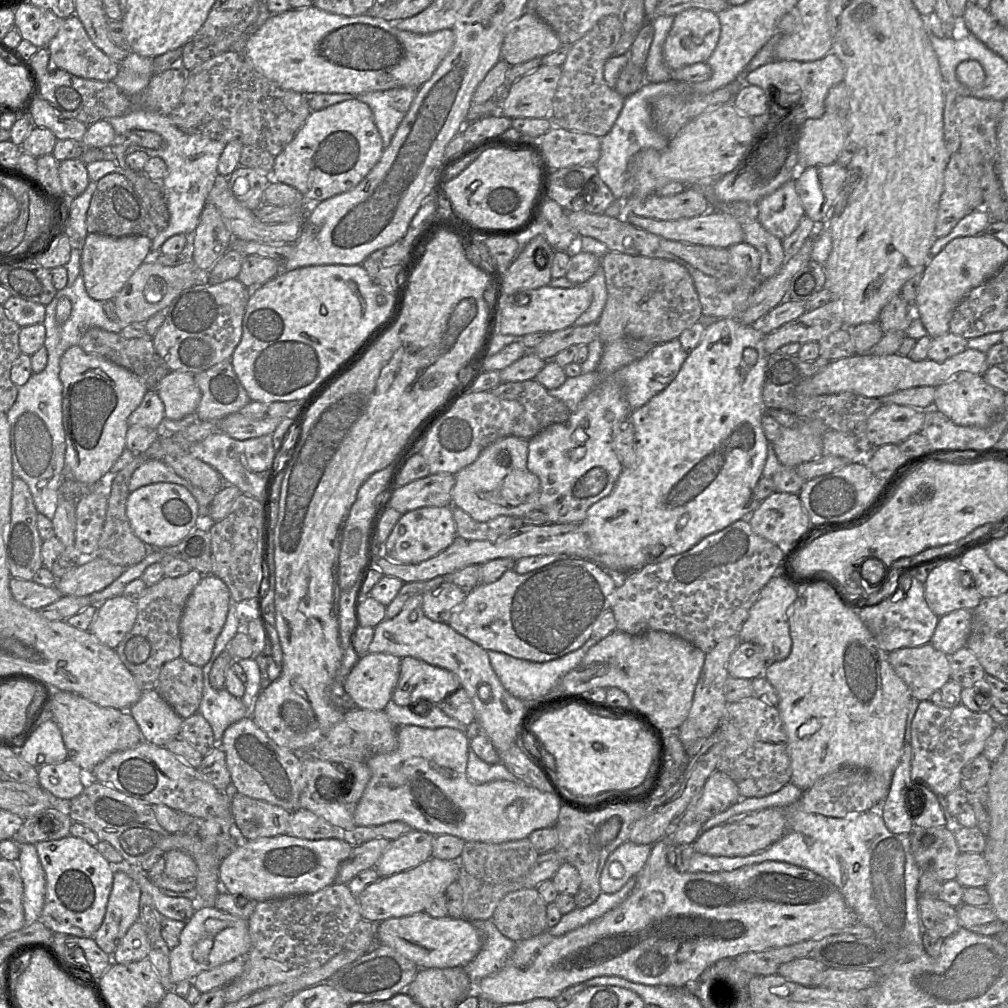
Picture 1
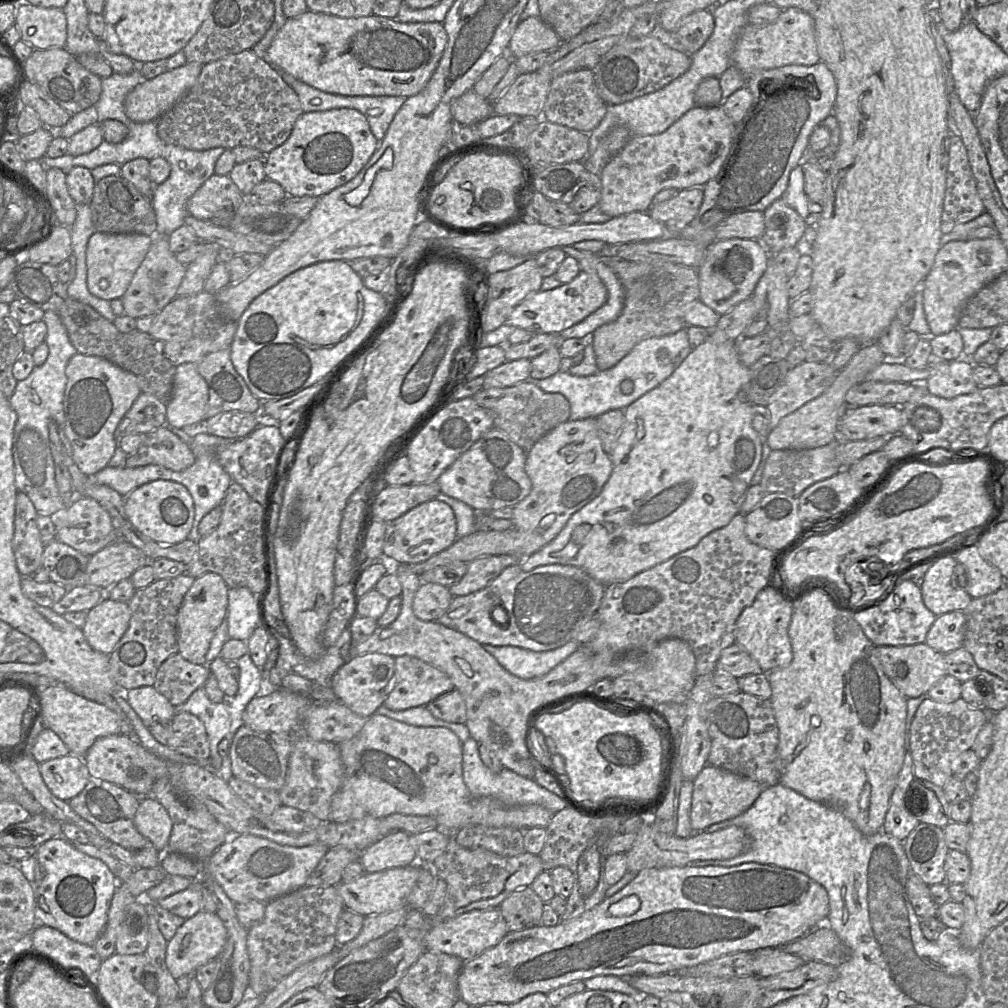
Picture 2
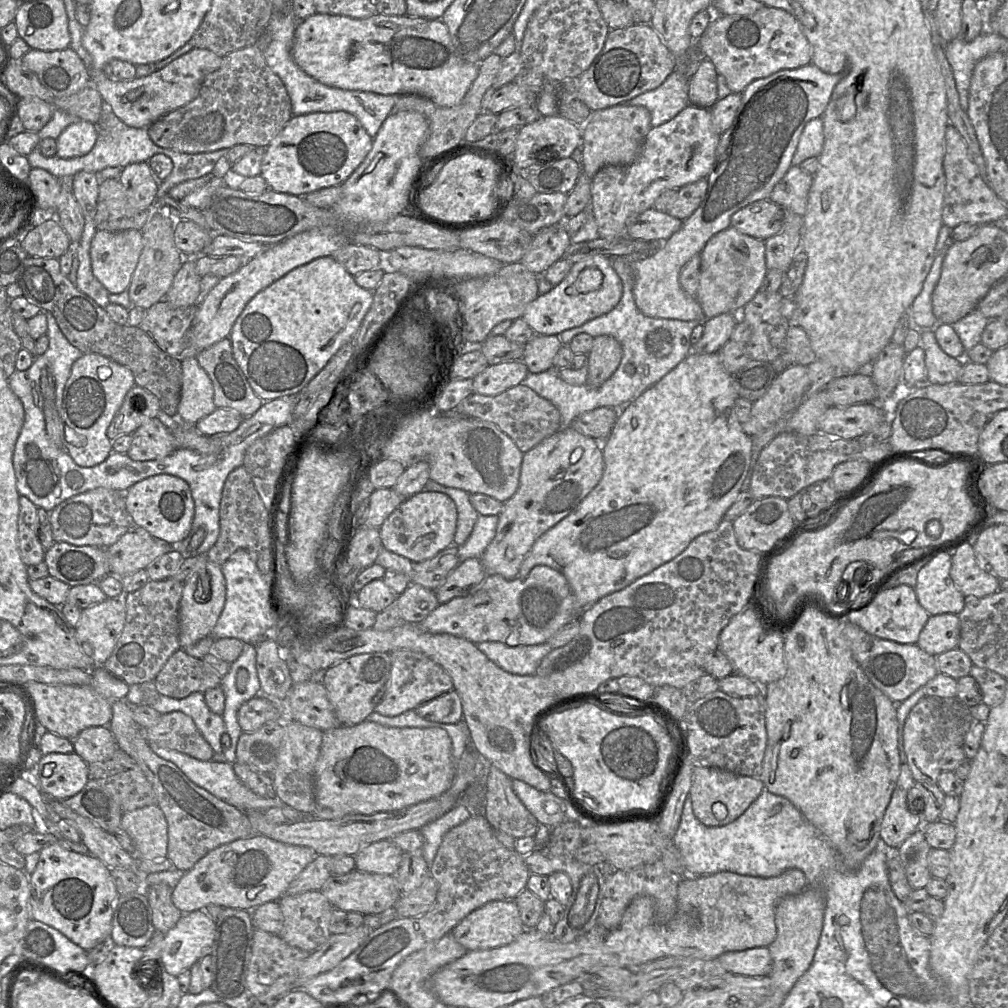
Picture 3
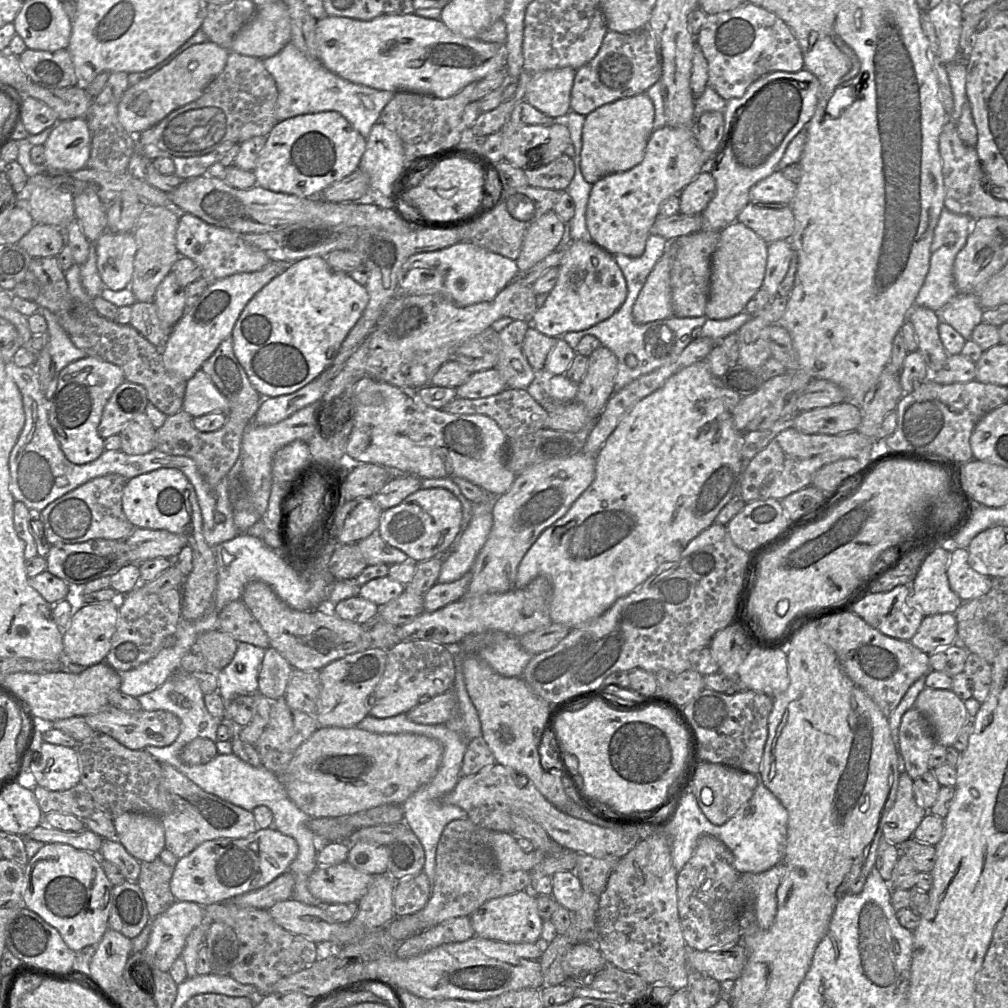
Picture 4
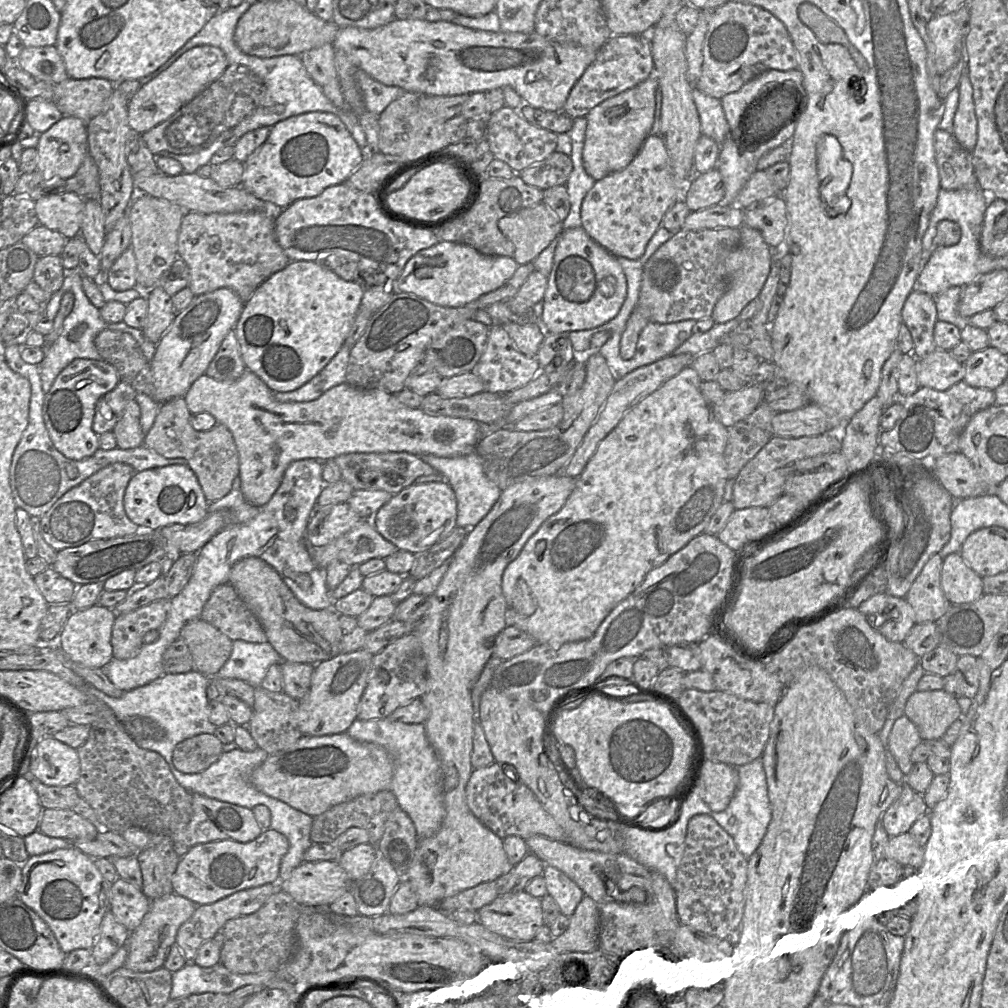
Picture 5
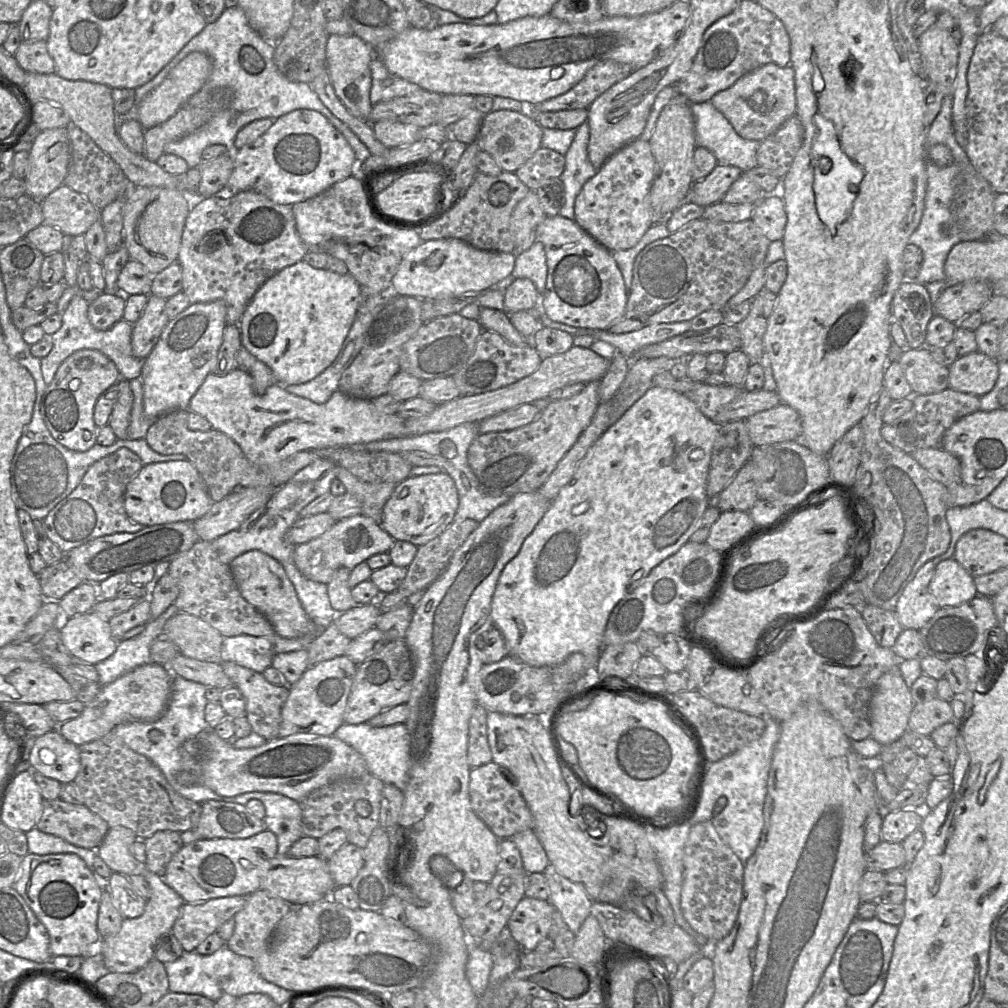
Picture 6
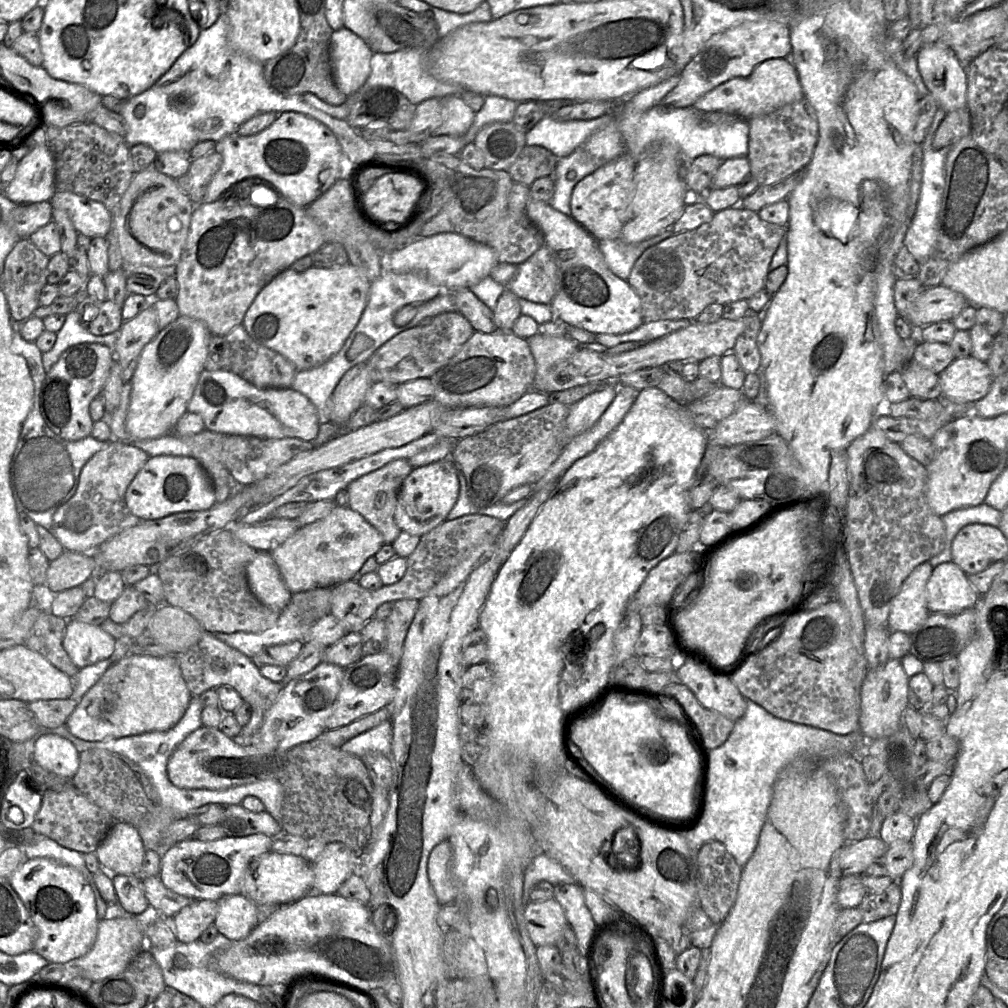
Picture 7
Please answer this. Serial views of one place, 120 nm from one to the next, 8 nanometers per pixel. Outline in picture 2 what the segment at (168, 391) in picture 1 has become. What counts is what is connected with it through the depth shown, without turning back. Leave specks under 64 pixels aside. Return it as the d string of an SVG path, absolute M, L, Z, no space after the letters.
M195 363L176 367L172 394L166 403L166 424L182 429L204 421L208 406L208 385Z

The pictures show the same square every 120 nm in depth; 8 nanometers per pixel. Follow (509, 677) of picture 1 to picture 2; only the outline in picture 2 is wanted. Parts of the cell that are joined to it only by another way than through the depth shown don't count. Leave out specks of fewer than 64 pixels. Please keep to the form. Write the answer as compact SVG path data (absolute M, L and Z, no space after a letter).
M572 640L554 650L535 652L514 646L482 645L506 671L523 680L548 674L580 646L579 642Z

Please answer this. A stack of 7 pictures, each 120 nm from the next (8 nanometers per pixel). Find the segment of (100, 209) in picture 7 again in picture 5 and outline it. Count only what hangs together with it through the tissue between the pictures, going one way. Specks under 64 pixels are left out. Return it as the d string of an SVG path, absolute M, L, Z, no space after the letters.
M76 193L48 194L34 197L35 211L39 224L50 230L57 231L66 239L80 236L81 225L85 210L85 199Z

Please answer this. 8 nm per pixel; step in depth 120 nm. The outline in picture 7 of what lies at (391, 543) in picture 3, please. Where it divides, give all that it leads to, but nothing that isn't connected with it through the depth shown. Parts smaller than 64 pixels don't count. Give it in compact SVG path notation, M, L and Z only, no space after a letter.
M452 459L413 468L399 490L394 512L395 522L401 531L421 537L446 520L458 495L458 469Z

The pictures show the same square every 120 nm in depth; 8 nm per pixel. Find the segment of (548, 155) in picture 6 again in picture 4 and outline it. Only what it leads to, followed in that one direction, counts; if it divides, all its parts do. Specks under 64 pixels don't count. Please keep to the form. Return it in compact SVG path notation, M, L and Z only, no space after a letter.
M565 154L538 169L524 169L529 186L558 192L566 191L574 173L574 161Z

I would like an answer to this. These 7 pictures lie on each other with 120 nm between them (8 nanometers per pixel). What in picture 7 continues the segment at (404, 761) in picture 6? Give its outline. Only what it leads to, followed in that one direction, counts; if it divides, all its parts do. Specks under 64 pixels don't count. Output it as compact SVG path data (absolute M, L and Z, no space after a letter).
M386 720L345 742L340 749L362 758L366 753L375 751L391 755L392 723Z

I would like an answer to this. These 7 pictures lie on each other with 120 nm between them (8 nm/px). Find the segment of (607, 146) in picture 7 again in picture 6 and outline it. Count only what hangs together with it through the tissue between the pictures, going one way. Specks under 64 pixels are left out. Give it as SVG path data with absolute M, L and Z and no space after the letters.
M586 121L576 129L575 138L565 155L565 168L560 177L565 188L565 203L559 215L573 221L575 221L574 203L576 197L583 185L599 170L591 164L588 158L589 138L589 124Z

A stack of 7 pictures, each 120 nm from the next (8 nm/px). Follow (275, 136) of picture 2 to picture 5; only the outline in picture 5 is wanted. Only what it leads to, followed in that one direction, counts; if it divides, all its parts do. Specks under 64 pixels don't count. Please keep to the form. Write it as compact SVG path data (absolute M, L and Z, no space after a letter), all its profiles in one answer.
M240 64L228 65L224 73L175 114L141 134L150 152L177 155L197 153L210 146L223 132L239 124L262 102L266 87L263 80Z

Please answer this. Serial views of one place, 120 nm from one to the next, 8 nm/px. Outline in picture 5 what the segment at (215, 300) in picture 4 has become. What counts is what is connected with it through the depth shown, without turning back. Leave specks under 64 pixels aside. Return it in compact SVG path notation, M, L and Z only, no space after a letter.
M219 288L194 296L192 302L176 314L172 325L157 343L151 361L155 385L154 402L163 404L184 397L193 382L205 374L222 340L236 326L244 305L231 289Z

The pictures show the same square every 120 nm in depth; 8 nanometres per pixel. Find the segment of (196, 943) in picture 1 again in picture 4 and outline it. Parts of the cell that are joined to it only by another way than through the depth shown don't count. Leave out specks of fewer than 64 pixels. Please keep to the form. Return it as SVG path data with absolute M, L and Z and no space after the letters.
M177 901L152 921L152 930L147 947L143 950L147 961L157 969L169 972L174 961L181 956L186 939L191 931L204 921L204 907L195 902Z

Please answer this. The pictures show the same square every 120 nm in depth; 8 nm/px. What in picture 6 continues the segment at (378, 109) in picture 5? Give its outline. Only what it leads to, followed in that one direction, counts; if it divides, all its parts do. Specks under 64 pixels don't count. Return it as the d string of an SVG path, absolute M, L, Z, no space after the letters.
M378 56L370 62L370 102L373 105L396 97L411 96L425 91L418 85L391 74Z

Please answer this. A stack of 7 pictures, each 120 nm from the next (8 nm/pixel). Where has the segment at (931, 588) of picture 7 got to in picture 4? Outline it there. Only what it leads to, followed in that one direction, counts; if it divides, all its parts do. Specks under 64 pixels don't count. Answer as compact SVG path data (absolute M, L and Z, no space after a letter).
M965 548L952 550L947 577L951 589L962 602L981 597L992 590L992 578L978 573L970 566L969 552Z

